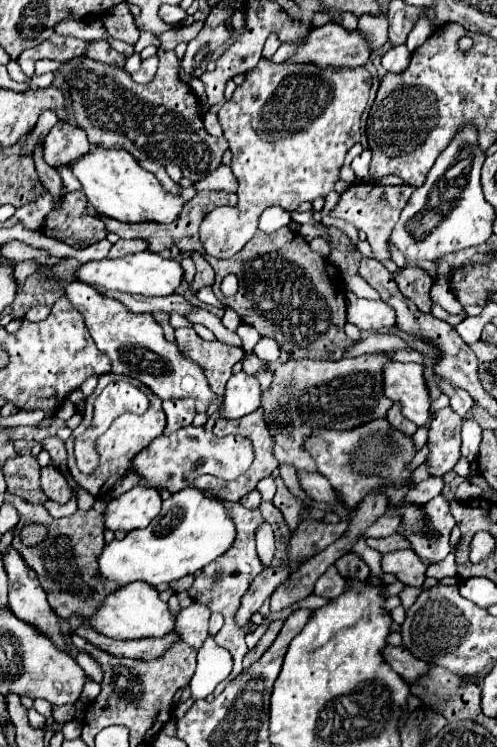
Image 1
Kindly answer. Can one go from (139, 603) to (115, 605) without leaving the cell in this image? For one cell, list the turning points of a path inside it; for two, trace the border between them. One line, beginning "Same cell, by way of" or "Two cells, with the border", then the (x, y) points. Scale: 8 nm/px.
Same cell, by way of (127, 602)

